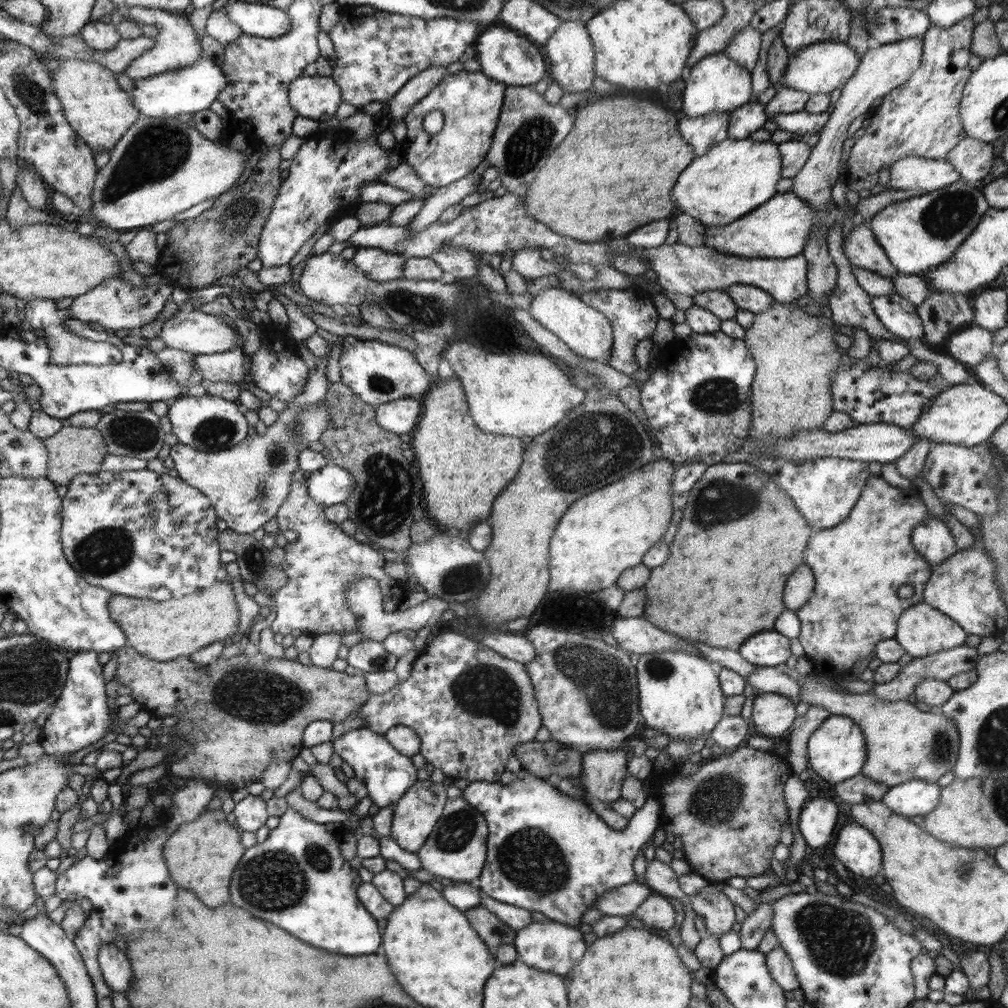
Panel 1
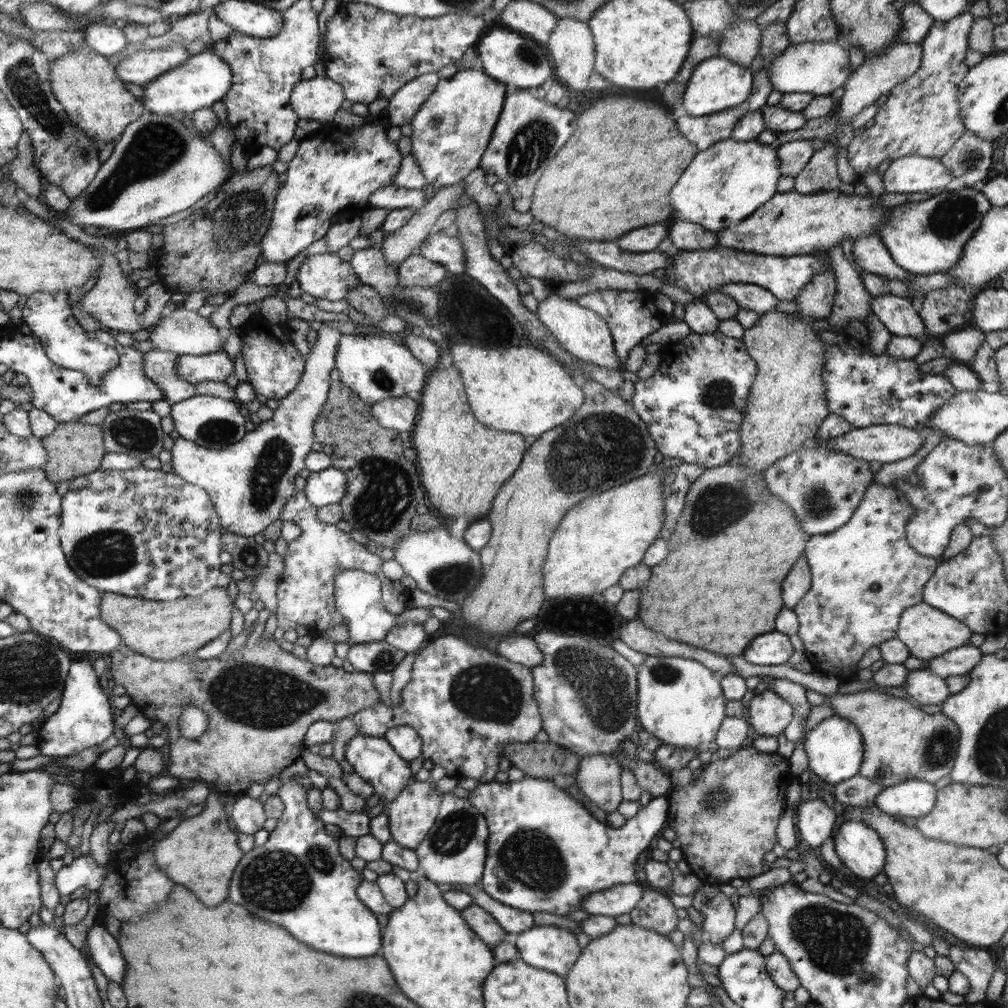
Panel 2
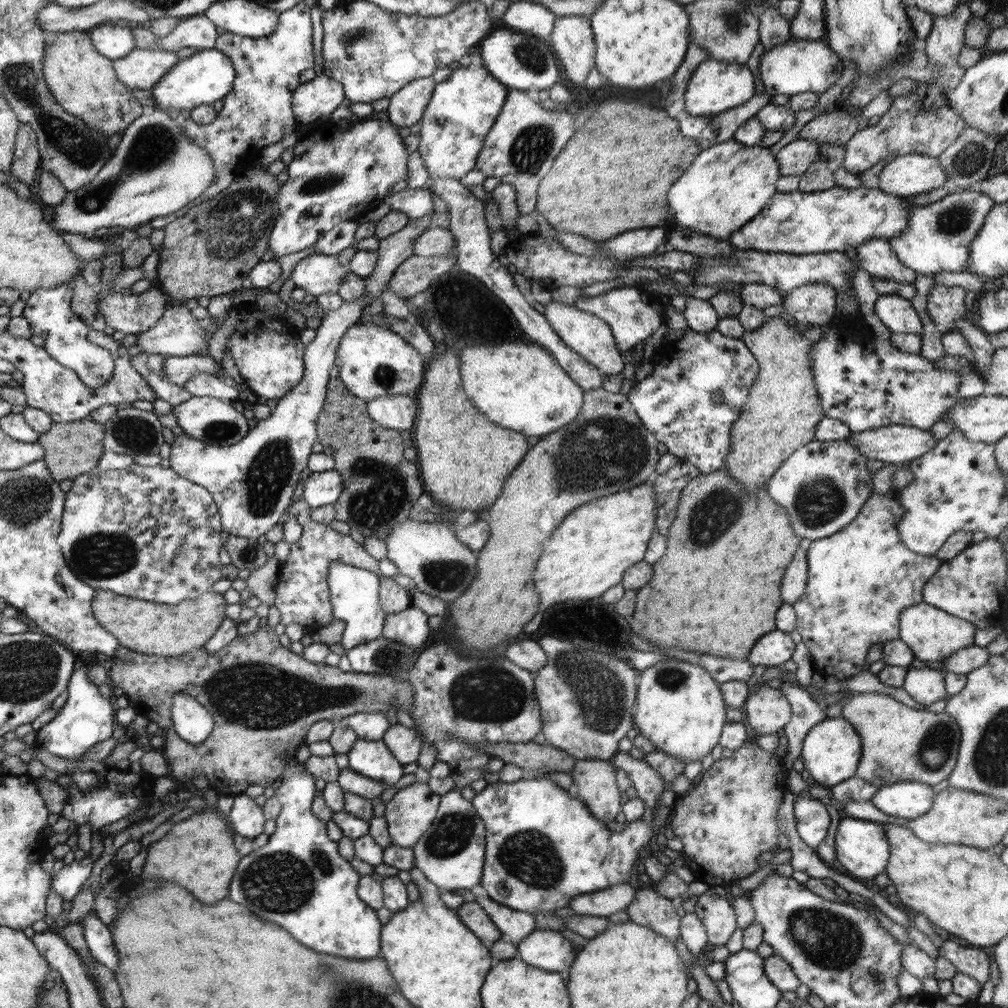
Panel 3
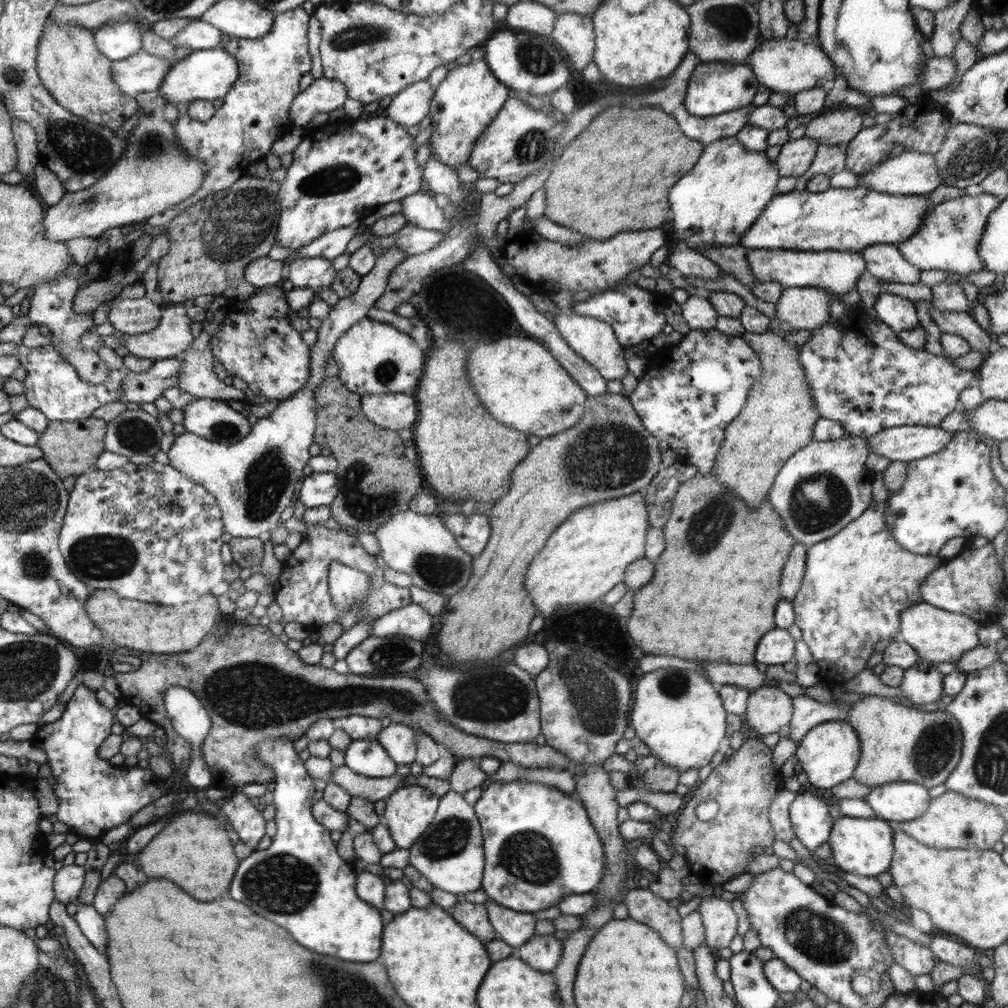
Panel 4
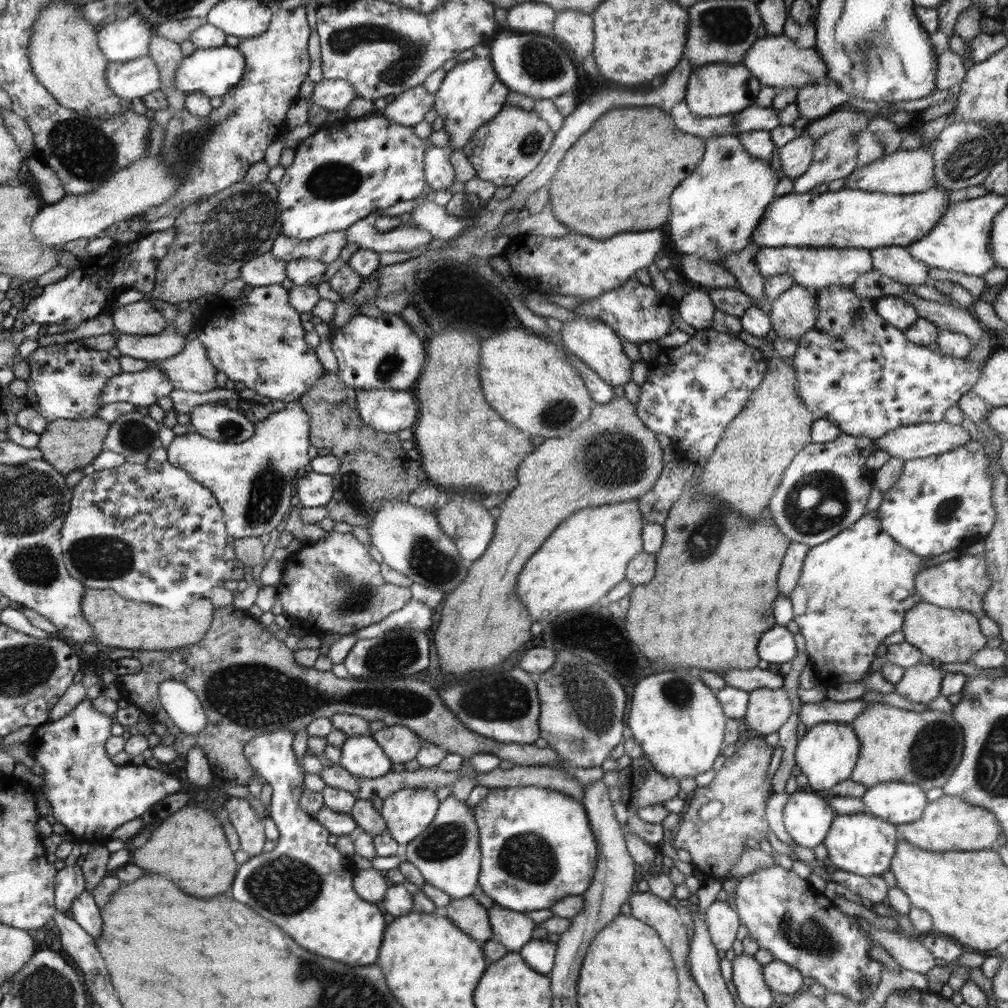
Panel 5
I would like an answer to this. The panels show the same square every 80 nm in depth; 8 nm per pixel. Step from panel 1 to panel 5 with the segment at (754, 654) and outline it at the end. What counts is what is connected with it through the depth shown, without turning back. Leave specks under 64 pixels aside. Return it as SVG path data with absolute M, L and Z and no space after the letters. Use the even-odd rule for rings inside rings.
M774 625L760 638L757 653L762 660L769 663L782 664L792 661L797 654L795 634L785 626Z

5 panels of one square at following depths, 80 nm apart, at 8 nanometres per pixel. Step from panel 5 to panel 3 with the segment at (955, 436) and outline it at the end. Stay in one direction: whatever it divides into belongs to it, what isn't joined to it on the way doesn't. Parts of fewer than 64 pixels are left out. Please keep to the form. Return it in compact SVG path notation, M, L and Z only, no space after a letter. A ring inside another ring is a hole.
M902 425L852 433L846 439L867 459L874 458L893 465L908 464L932 450L938 442L929 430Z

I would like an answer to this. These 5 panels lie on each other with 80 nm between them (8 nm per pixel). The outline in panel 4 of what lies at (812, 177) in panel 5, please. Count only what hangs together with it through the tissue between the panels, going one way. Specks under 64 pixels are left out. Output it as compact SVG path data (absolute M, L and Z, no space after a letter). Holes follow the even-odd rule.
M844 142L840 144L819 144L812 161L811 167L806 174L799 177L796 183L798 191L804 191L807 180L815 174L823 174L831 178L837 172L846 168L847 145Z

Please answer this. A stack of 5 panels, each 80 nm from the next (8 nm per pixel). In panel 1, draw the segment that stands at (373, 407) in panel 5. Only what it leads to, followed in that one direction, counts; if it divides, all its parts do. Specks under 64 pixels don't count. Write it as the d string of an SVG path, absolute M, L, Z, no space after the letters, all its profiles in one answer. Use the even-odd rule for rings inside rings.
M402 398L376 407L377 422L388 432L408 434L416 428L423 410L421 401Z

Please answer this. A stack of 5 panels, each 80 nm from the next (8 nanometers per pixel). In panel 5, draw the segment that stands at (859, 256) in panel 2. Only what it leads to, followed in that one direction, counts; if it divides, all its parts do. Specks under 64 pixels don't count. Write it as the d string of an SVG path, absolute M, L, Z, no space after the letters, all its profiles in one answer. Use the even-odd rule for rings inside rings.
M886 246L870 250L870 257L874 270L898 283L906 286L924 286L932 283L928 277L930 268L926 263L910 257L906 247Z

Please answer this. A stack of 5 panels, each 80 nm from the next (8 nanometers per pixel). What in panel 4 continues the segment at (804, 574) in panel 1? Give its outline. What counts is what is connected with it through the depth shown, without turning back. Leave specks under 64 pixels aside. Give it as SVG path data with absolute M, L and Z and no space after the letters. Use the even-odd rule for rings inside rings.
M796 543L788 555L780 580L781 598L791 601L800 590L805 573L806 553L809 545Z

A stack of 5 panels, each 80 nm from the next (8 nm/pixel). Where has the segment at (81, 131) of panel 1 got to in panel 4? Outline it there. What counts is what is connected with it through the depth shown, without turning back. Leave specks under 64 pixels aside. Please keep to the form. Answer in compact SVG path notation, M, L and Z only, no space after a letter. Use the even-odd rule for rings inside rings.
M45 26L45 34L41 38L40 52L37 53L37 69L42 82L54 90L54 98L58 98L66 110L80 118L100 126L118 129L132 118L140 105L133 96L127 95L117 82L114 82L113 60L106 58L94 46L92 32L80 26Z

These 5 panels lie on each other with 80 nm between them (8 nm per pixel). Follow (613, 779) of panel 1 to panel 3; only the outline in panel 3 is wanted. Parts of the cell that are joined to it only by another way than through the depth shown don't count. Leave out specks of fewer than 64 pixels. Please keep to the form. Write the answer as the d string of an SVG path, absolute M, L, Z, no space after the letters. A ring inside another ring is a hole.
M577 760L576 766L571 771L573 778L573 793L578 796L594 816L606 827L605 822L615 819L621 812L623 792L620 790L616 780L616 769L610 761L606 760Z

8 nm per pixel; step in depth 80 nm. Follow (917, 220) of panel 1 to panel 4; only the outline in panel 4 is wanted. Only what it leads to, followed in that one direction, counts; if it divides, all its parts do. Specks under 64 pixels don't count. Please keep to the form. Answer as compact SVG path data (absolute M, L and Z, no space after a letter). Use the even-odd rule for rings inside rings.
M981 193L976 196L962 195L946 202L941 202L933 206L931 211L924 215L924 220L920 224L920 228L912 234L912 238L908 238L906 242L898 244L900 255L920 270L945 270L948 273L967 275L973 272L980 272L985 269L982 259L978 257L978 244L982 240L982 234L986 230L986 224L992 211L1000 206L999 198L988 193Z

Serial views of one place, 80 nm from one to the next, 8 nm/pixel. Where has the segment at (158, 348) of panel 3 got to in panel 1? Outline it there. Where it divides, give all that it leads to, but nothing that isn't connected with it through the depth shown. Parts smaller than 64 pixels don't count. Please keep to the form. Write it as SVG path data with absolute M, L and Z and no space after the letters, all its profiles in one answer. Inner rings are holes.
M199 309L179 310L163 324L159 336L167 347L196 355L210 355L224 353L237 348L238 342L234 324L227 325L218 315L209 315Z

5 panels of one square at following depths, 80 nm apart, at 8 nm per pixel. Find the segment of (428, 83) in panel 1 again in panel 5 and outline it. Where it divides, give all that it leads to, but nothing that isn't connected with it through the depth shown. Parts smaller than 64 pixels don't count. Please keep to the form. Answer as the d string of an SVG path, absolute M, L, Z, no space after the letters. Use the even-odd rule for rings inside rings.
M422 86L405 90L387 104L383 114L387 119L400 123L402 126L413 127L424 120L424 114L433 108L433 97Z

